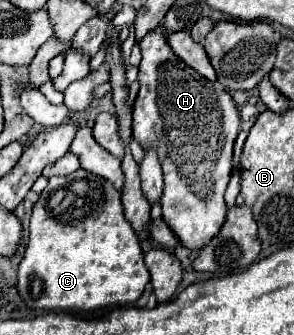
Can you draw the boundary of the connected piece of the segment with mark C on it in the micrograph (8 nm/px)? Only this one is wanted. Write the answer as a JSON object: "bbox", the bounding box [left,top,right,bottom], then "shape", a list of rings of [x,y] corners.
{"bbox":[18,169,150,311],"shape":[[[78,169],[66,177],[52,177],[40,193],[30,219],[30,241],[18,269],[18,293],[32,309],[96,311],[134,303],[150,281],[140,241],[124,217],[120,193],[102,177]]]}

